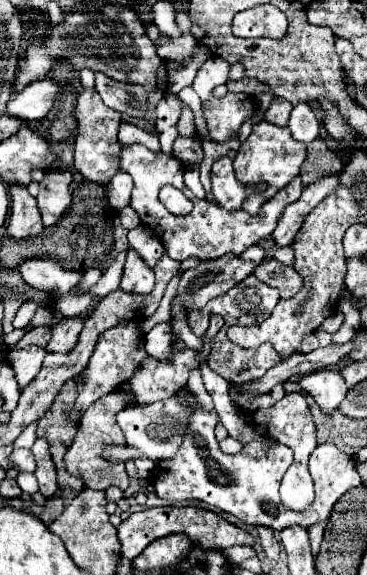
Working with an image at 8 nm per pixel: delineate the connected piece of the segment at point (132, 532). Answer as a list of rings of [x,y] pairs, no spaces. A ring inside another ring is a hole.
[[[153,507],[153,509],[143,509],[137,513],[131,513],[129,519],[125,519],[119,527],[119,541],[121,541],[121,551],[125,559],[135,559],[149,543],[155,539],[173,535],[173,533],[185,533],[195,545],[201,545],[203,549],[227,549],[231,545],[253,545],[251,533],[243,531],[241,527],[225,521],[217,513],[199,509],[199,507]]]

